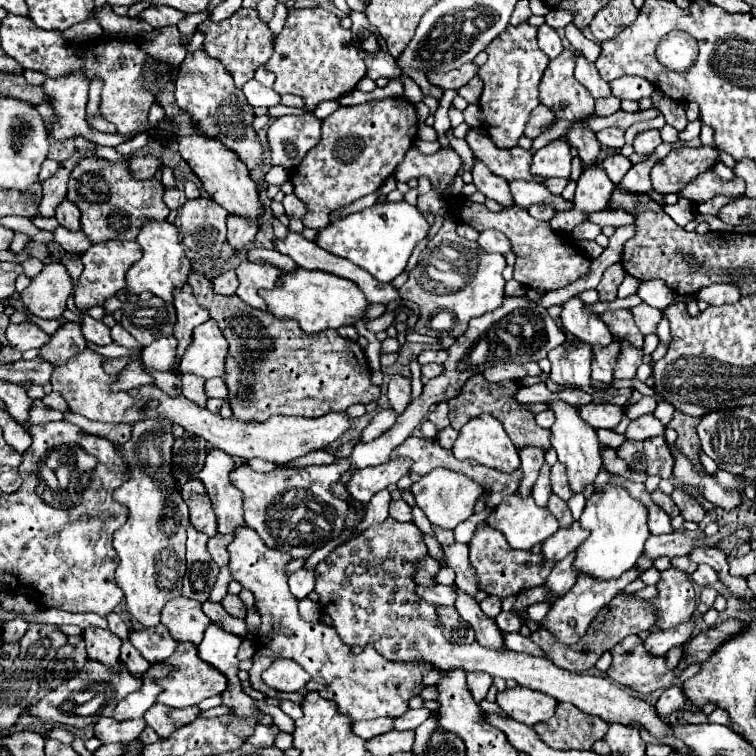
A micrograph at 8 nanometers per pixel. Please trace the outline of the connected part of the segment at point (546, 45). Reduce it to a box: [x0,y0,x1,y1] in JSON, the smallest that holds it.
[538,24,564,58]

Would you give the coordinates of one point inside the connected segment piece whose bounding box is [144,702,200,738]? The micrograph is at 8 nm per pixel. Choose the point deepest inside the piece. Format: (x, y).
(164, 720)

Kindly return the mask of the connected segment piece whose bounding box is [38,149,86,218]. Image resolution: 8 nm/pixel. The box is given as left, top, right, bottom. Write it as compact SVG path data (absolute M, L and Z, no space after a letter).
M77 149L68 160L60 162L60 168L58 168L58 172L54 176L50 176L48 180L42 182L42 186L44 186L44 198L42 198L42 204L38 208L38 216L42 216L42 218L54 216L54 208L66 198L66 182L68 182L70 172L85 157L84 152Z

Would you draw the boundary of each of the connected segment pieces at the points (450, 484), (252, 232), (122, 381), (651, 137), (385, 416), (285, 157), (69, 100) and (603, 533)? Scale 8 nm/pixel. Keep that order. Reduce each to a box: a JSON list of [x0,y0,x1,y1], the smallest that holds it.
[[412,468,482,528],[228,216,258,250],[112,356,152,392],[634,130,662,154],[362,408,396,442],[268,114,320,170],[44,72,138,146],[576,482,650,580]]

